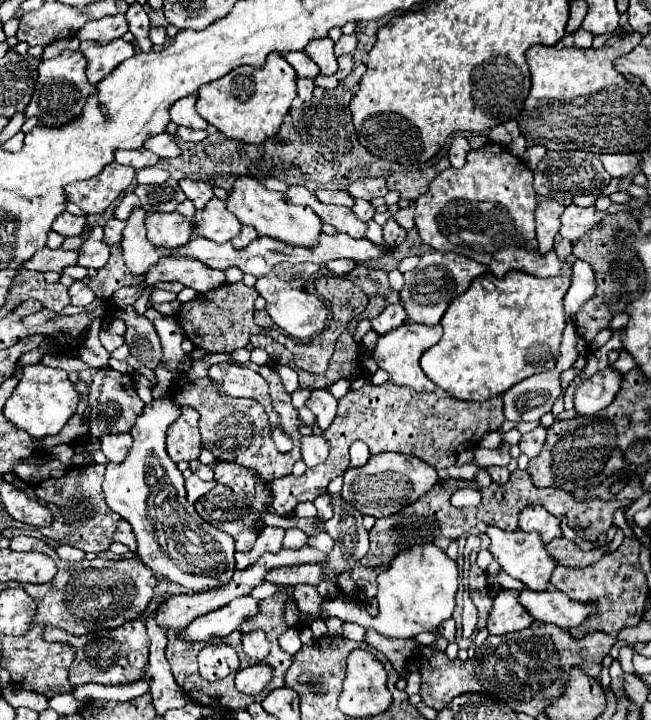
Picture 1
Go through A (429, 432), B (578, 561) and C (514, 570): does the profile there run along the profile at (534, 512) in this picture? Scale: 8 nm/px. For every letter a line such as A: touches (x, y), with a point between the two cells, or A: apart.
A: apart
B: touches (554, 539)
C: touches (533, 532)

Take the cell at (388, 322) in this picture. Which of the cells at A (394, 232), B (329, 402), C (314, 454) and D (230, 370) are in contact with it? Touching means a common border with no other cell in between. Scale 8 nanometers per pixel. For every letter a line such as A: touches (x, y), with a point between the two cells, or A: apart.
A: apart
B: apart
C: apart
D: apart

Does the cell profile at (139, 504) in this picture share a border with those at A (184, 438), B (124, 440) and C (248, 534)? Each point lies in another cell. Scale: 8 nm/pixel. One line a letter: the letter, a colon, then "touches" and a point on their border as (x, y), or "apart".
A: touches (165, 437)
B: touches (128, 452)
C: touches (215, 527)

